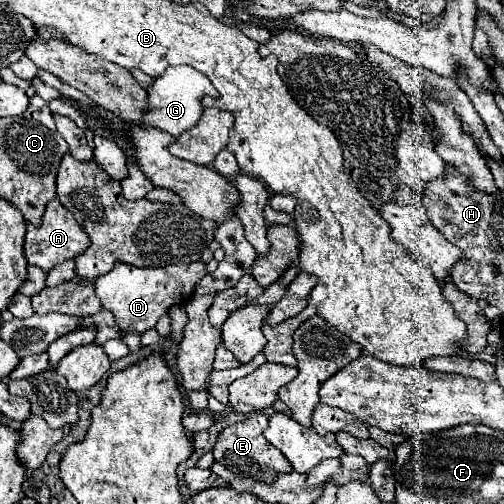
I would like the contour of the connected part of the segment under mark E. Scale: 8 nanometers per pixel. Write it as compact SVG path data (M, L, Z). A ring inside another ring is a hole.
M258 413L252 415L250 419L230 425L224 431L220 431L216 445L214 445L214 459L218 463L222 463L224 467L228 467L230 471L234 471L236 475L244 475L244 477L252 477L256 481L266 481L272 483L276 479L276 473L290 473L292 467L288 463L288 459L264 437L264 429L268 427L268 417Z

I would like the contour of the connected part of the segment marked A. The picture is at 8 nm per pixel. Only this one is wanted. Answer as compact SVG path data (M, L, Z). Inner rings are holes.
M52 199L46 205L44 217L42 217L42 225L36 227L36 225L28 223L28 233L26 233L26 243L24 243L24 255L26 255L26 261L30 265L36 265L44 273L48 273L56 265L60 265L60 263L64 263L68 259L74 259L76 255L80 255L82 251L86 251L88 245L90 245L88 235L82 231L82 227L74 219L74 215L66 207L62 207L62 203L58 199Z

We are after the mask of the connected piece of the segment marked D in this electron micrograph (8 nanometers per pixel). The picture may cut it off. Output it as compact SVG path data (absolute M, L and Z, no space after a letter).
M196 261L194 265L170 265L160 269L140 269L126 263L116 263L114 269L98 279L94 279L96 295L102 301L102 309L110 311L116 319L116 325L122 331L144 333L156 325L156 321L168 313L172 305L186 303L192 293L194 285L206 275L206 265Z

